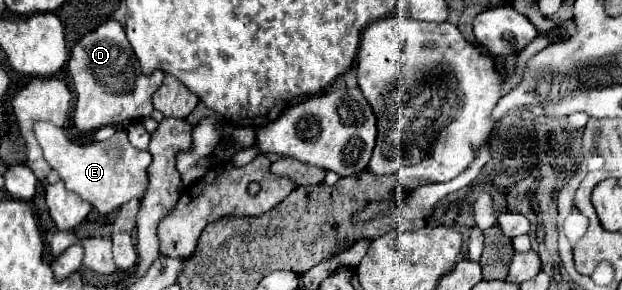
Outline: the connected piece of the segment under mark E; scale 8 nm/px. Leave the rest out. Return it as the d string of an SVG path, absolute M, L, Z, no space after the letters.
M36 122L32 130L36 136L42 136L42 154L46 162L52 166L52 170L56 170L58 176L64 180L66 188L76 192L82 200L90 202L100 214L108 214L120 208L124 202L132 198L140 200L144 196L144 190L148 186L146 168L150 166L152 156L146 150L134 148L124 130L118 130L112 138L104 142L94 142L86 146L70 142L64 130L54 126L52 122Z

